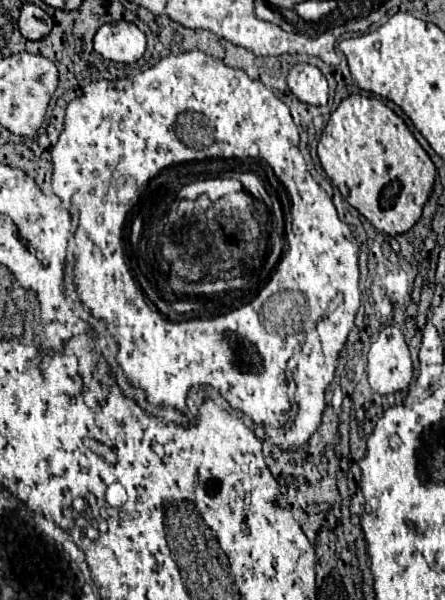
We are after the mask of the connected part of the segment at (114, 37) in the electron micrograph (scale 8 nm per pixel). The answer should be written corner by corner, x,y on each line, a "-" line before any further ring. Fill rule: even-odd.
130,22
104,24
94,36
94,50
112,62
134,64
144,56
146,36

